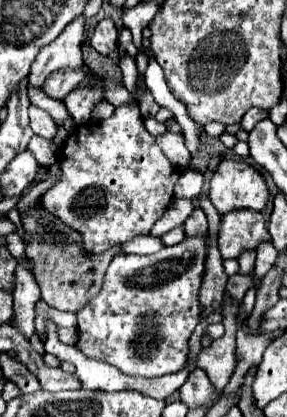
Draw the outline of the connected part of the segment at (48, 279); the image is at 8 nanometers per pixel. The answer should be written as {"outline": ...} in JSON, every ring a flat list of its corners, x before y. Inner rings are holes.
{"outline":[[39,200,23,212,21,224,25,230,25,256,33,264,33,276,41,288,41,298,49,306,55,306,59,310,77,312,81,306,85,306,99,292,103,274,111,258,115,258,123,250,123,244,119,244,111,250,105,250,103,254,87,254,83,236,67,228,53,214,47,214]]}

